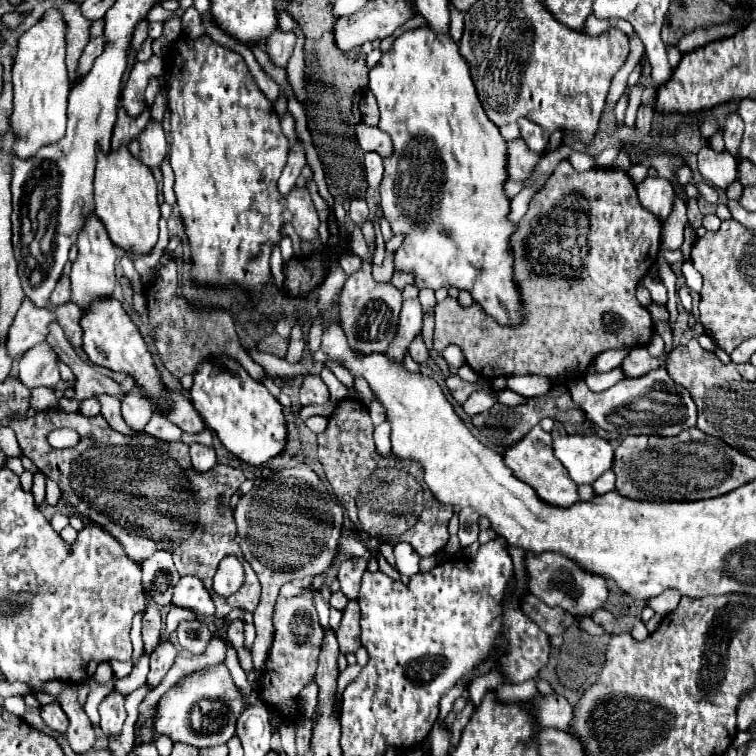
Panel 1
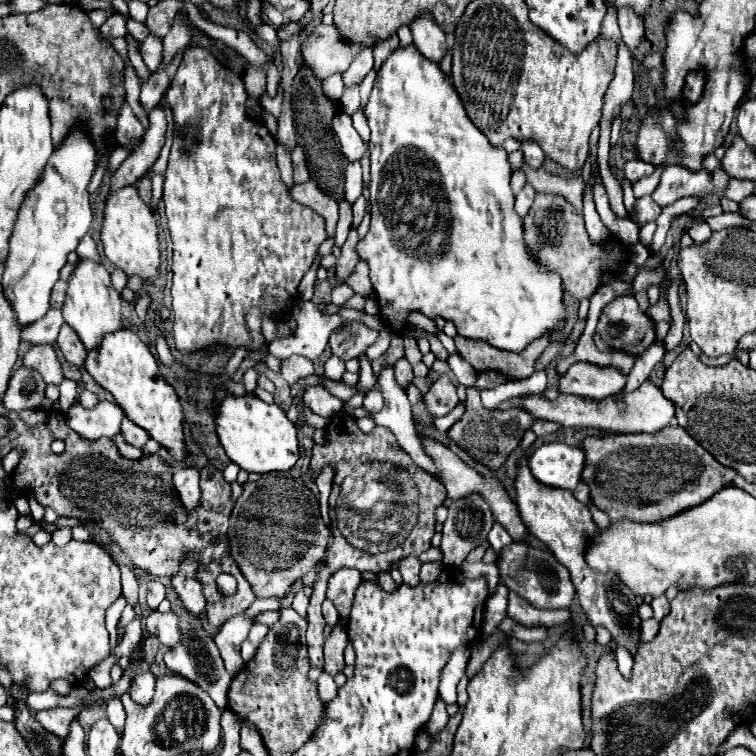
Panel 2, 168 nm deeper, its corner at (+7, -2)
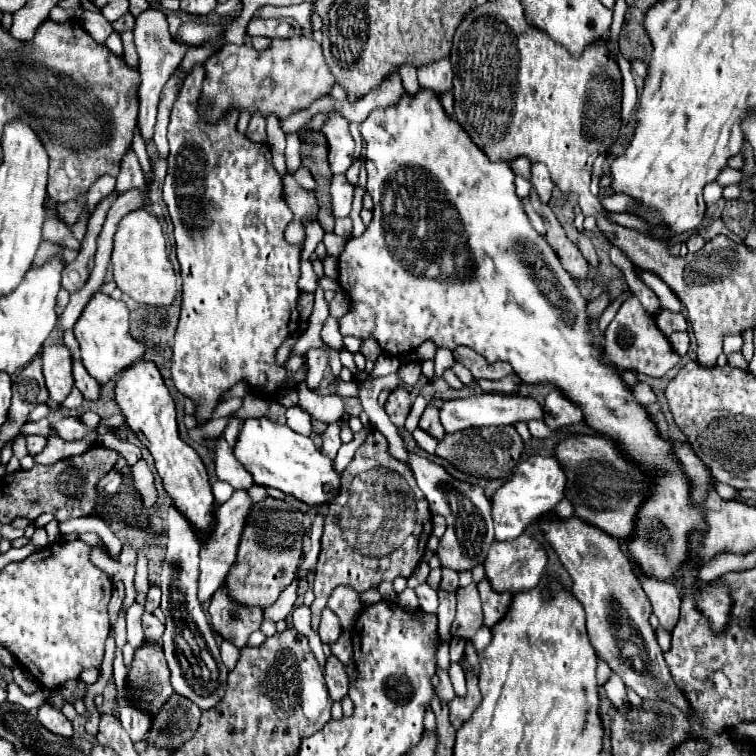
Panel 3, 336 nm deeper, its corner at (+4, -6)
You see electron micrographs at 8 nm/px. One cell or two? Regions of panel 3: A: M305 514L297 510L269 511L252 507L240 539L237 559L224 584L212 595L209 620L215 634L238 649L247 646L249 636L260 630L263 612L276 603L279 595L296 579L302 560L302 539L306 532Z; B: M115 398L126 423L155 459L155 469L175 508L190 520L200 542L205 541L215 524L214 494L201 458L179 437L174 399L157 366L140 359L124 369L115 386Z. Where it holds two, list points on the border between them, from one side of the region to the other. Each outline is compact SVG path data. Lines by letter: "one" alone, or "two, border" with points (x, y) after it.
A: two, border (225, 583), (226, 593), (233, 601), (244, 606), (259, 606), (263, 610)
B: one

